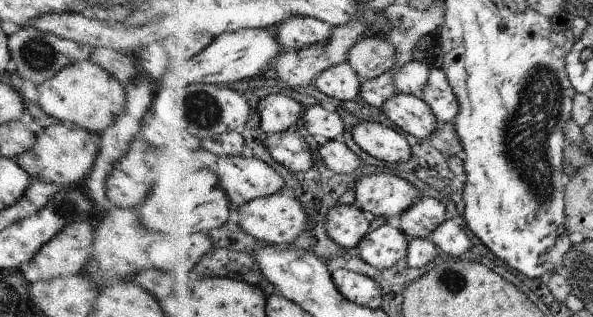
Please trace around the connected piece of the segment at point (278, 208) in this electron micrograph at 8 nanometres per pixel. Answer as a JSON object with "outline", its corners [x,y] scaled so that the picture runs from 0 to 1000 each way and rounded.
{"outline":[[[469,603],[449,621],[435,621],[408,647],[401,662],[408,722],[418,741],[437,754],[440,770],[486,776],[486,767],[496,767],[516,729],[516,703],[519,703],[519,672],[513,666],[509,634],[486,615],[486,603]]]}

